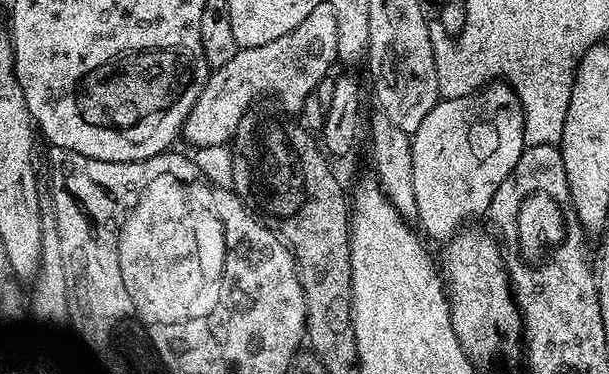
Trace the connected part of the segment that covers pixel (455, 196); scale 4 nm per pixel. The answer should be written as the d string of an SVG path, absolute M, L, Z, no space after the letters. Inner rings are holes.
M500 79L490 81L484 89L479 89L476 93L472 93L466 97L438 100L437 106L431 111L427 111L423 123L419 123L419 127L411 136L413 138L413 170L415 171L415 203L419 207L417 221L419 225L425 228L426 234L424 233L424 236L426 238L429 236L431 240L438 241L438 243L444 243L450 237L456 237L462 226L472 222L469 221L472 217L477 217L480 213L481 215L488 214L489 204L495 199L495 191L499 191L499 185L503 183L503 179L507 179L507 175L511 175L511 171L515 171L515 163L519 163L519 155L527 148L525 143L525 116L523 115L523 107L519 103L519 99L513 88L510 85L506 85Z

